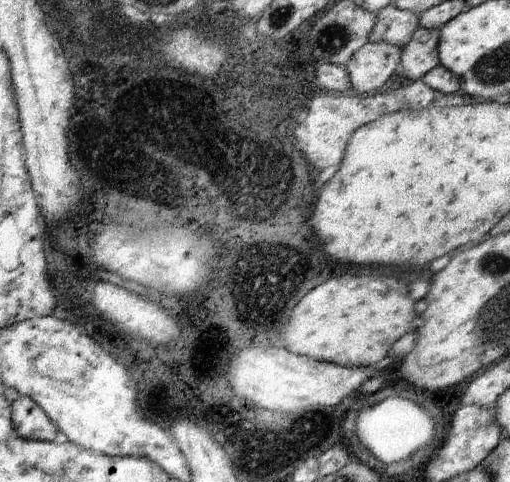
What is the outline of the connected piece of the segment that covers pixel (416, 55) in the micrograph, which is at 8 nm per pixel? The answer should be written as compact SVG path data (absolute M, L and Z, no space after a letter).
M418 27L410 42L402 48L400 70L402 77L412 81L422 80L422 77L440 66L438 56L439 29Z

